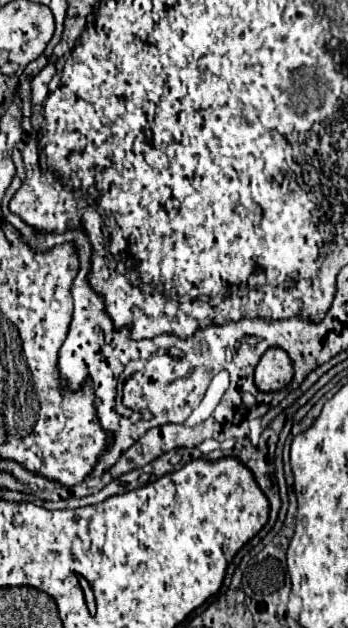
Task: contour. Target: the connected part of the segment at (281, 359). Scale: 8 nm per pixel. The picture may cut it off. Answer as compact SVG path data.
M269 348L255 368L255 384L263 392L281 390L291 382L291 378L293 364L283 348Z

